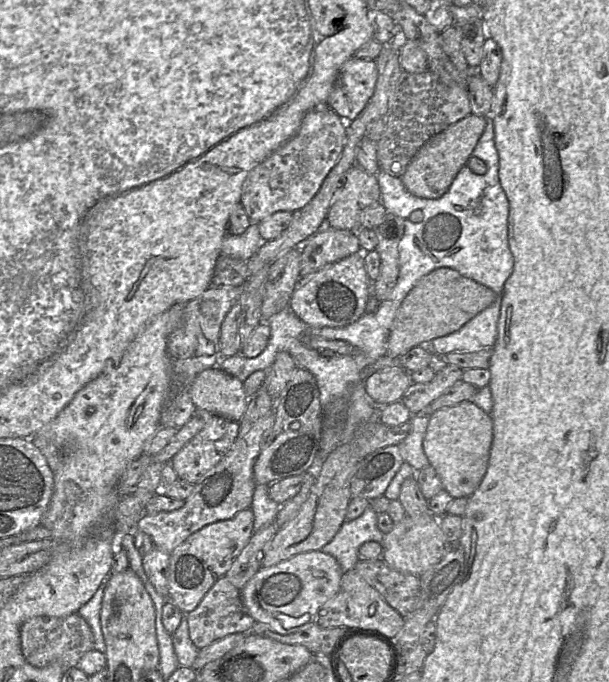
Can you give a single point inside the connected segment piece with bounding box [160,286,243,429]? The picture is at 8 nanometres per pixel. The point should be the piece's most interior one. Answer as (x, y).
(193, 346)

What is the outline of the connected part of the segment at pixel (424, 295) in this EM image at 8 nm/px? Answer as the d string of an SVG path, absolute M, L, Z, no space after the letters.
M442 267L421 278L399 306L387 341L387 356L400 358L410 349L430 345L439 337L458 331L496 299L490 288Z

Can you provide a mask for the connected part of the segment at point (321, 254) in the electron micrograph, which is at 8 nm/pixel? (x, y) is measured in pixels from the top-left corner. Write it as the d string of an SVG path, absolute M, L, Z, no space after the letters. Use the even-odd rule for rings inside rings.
M327 224L304 240L299 245L299 250L300 277L362 251L355 231L339 230Z

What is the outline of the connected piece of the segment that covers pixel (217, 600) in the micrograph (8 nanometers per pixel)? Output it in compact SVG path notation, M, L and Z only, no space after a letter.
M226 576L219 578L208 590L198 606L187 614L189 637L198 648L209 646L232 633L250 632L256 623L249 614L237 589Z

